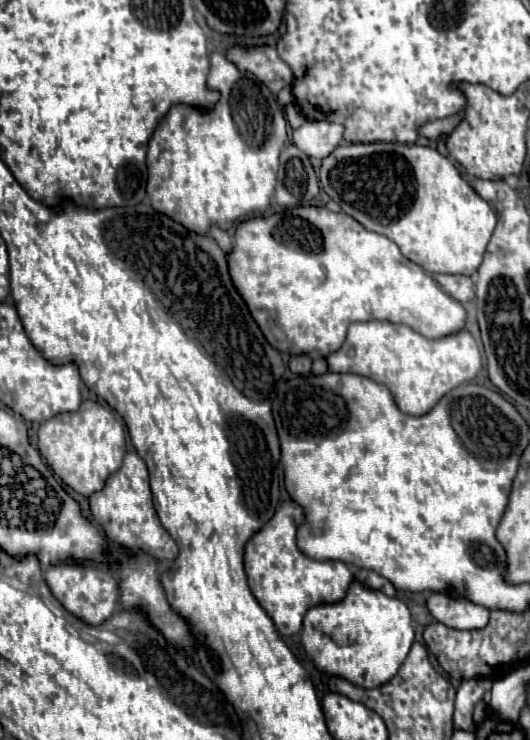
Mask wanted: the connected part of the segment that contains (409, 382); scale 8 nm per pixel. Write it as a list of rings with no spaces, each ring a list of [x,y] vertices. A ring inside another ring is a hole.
[[[366,321],[352,323],[344,345],[326,357],[328,371],[364,375],[380,385],[386,385],[394,397],[394,403],[406,415],[428,413],[440,397],[464,381],[472,381],[480,367],[480,351],[470,331],[460,329],[440,339],[428,339],[406,325],[390,321]]]

